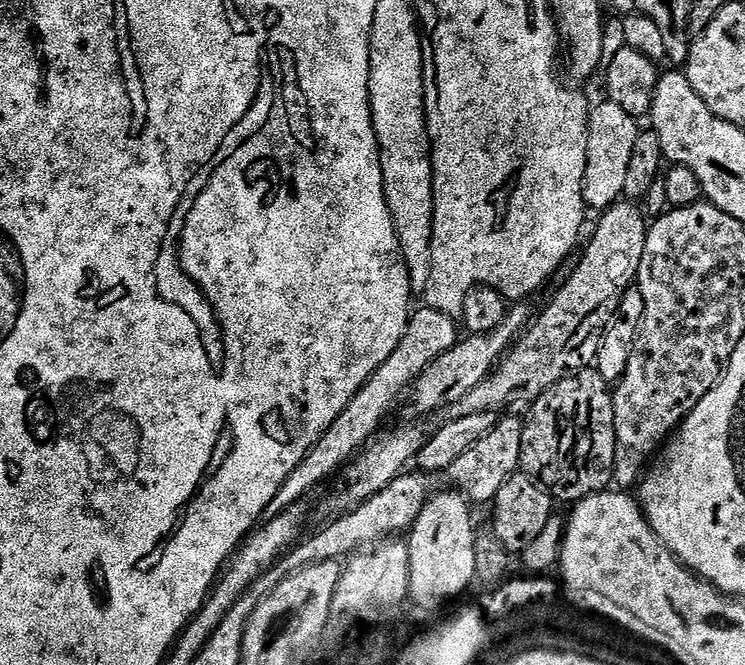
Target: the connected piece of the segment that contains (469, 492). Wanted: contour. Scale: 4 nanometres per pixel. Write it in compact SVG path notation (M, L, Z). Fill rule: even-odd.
M508 416L497 419L494 430L490 430L488 436L483 436L478 443L470 446L458 462L454 462L446 471L446 478L454 486L455 491L468 497L473 505L495 501L498 490L512 476L517 475L520 467L520 455L522 454L522 430L523 423L514 417Z

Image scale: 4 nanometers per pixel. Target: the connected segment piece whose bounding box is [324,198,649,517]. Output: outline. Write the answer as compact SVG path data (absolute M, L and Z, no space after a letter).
M628 198L617 200L603 209L599 216L600 221L588 245L587 240L583 245L584 253L582 248L580 261L569 274L568 281L557 290L556 297L545 306L544 313L537 320L535 317L531 321L527 331L512 344L488 377L474 390L470 390L470 394L462 394L462 398L450 401L437 412L416 418L420 420L408 420L398 425L393 432L381 431L339 473L335 481L337 484L332 488L332 497L324 504L326 511L332 512L333 517L343 516L374 498L378 490L386 490L394 478L405 475L422 446L426 446L426 442L430 442L430 438L434 438L434 434L438 434L446 422L467 418L469 414L499 413L500 408L508 408L511 404L527 405L567 376L595 365L600 339L616 316L622 294L626 294L626 290L636 283L638 266L642 266L642 254L646 250L649 225L645 209Z

